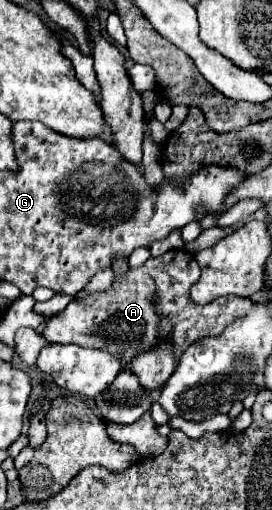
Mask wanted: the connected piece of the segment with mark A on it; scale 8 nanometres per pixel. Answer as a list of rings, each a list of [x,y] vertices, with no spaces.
[[[184,249],[168,251],[160,257],[150,257],[144,265],[128,271],[124,275],[114,277],[114,283],[106,291],[98,291],[88,295],[80,301],[70,301],[66,309],[52,315],[46,321],[46,327],[42,331],[44,339],[48,343],[60,343],[60,345],[80,345],[80,347],[94,347],[94,349],[106,349],[108,353],[120,357],[124,363],[130,363],[136,355],[142,351],[152,349],[160,337],[158,337],[158,317],[154,307],[158,307],[166,317],[172,319],[172,347],[176,359],[188,349],[188,345],[196,343],[198,339],[206,335],[220,335],[228,323],[244,317],[252,309],[252,301],[236,295],[220,297],[208,305],[192,303],[190,299],[190,287],[198,281],[200,269],[192,253]]]

